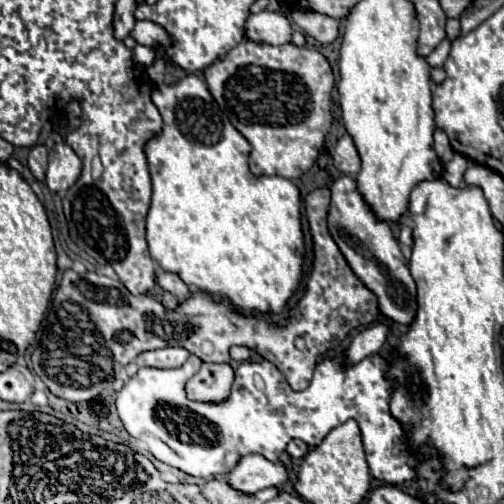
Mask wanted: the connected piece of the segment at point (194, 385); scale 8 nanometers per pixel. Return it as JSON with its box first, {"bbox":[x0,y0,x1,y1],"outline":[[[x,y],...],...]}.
{"bbox":[186,364,234,404],"outline":[[[202,364],[198,374],[194,374],[186,384],[186,394],[190,400],[218,404],[228,400],[234,382],[234,370],[230,364]]]}

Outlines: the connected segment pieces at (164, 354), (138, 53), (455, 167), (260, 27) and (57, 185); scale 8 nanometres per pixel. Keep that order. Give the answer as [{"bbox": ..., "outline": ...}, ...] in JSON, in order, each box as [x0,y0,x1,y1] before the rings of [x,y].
[{"bbox":[136,348,190,368],"outline":[[[162,348],[162,350],[150,350],[142,352],[136,358],[136,364],[140,368],[150,366],[150,368],[180,368],[188,360],[190,352],[182,348]]]},{"bbox":[133,44,156,67],"outline":[[[137,44],[133,49],[133,56],[136,63],[149,67],[156,58],[156,50],[148,46]]]},{"bbox":[444,154,472,188],"outline":[[[456,154],[448,164],[444,164],[444,180],[452,188],[460,188],[462,186],[462,174],[464,174],[464,170],[470,162],[472,162],[470,158],[466,158],[462,154]]]},{"bbox":[244,12,292,44],"outline":[[[260,12],[250,14],[244,24],[244,36],[256,44],[288,44],[292,40],[292,28],[288,24],[286,12]]]},{"bbox":[46,142,82,192],"outline":[[[58,142],[50,150],[48,170],[46,170],[46,186],[52,192],[66,192],[82,174],[82,160],[76,152],[66,144]]]}]

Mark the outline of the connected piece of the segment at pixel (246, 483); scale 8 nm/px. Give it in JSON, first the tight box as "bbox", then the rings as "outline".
{"bbox":[226,454,286,494],"outline":[[[248,454],[226,474],[228,486],[244,494],[254,494],[262,488],[280,486],[286,482],[286,470],[282,464],[274,464],[260,454]]]}

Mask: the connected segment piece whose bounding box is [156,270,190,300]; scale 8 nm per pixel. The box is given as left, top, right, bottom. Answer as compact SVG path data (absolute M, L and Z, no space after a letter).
M160 270L156 274L158 278L158 284L162 290L174 294L178 300L184 300L188 294L190 294L190 288L182 282L182 278L178 274L172 274L172 272L166 272L166 270Z

